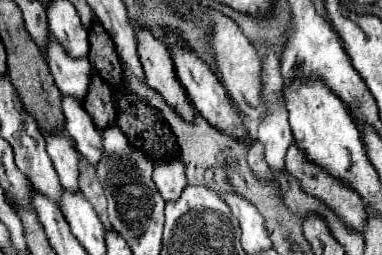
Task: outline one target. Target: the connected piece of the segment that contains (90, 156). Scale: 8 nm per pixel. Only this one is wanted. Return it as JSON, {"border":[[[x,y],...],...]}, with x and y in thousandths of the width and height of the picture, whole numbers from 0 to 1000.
{"border":[[[168,376],[162,431],[173,447],[173,525],[199,557],[199,588],[241,651],[251,651],[272,604],[267,533],[262,533],[257,502],[246,502],[246,478],[236,471],[230,439],[194,384]]]}

